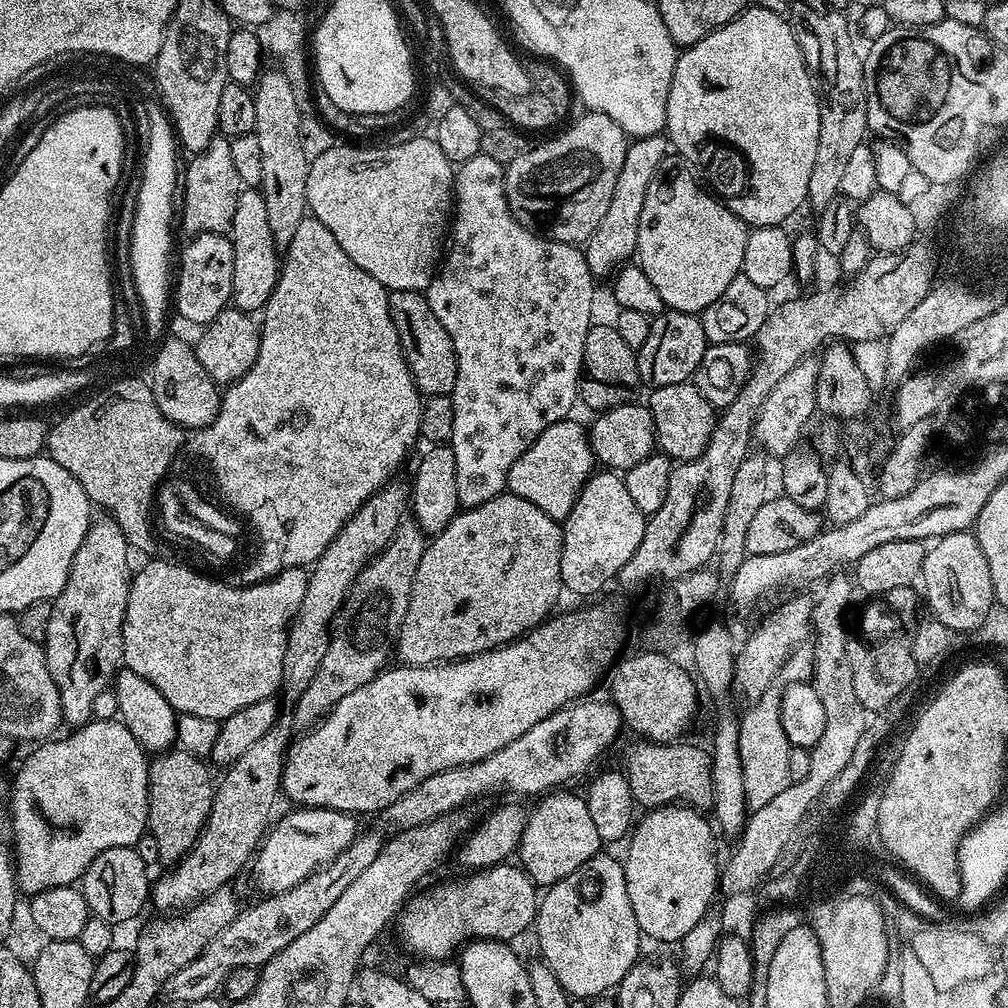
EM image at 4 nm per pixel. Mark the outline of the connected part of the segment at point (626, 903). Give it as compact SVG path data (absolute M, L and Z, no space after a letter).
M597 854L590 858L590 862L582 862L574 874L566 874L566 878L551 885L545 891L548 893L539 897L536 909L534 933L540 943L540 952L544 955L541 956L543 963L547 964L554 978L558 978L569 997L577 1001L584 1000L587 996L600 996L603 992L611 993L642 956L642 933L634 918L634 906L630 906L630 894L626 894L624 865L619 859L604 855Z

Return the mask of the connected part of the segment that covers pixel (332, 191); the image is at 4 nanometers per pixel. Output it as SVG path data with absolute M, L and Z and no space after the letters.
M427 135L414 138L410 142L402 142L398 146L377 146L377 148L333 146L330 150L326 150L326 154L318 154L318 158L314 158L309 163L309 176L306 178L306 200L307 211L318 222L322 222L322 226L326 226L326 230L330 230L330 234L334 234L334 238L338 238L338 246L342 246L342 250L346 250L350 262L354 262L354 266L362 266L362 270L366 270L366 274L370 274L370 278L378 278L378 282L382 282L382 286L389 292L401 292L402 290L424 292L438 271L438 265L442 260L442 249L446 244L446 229L449 227L450 213L454 208L454 165L446 158L446 154L442 154L435 139L429 138Z

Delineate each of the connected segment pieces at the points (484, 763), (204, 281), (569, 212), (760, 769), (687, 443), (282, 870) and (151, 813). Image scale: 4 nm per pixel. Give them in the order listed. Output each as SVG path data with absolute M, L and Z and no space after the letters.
M581 698L559 708L554 714L542 718L542 722L534 722L534 726L530 726L522 738L514 738L514 742L502 746L502 750L494 750L494 754L478 762L430 774L426 782L418 782L414 790L402 794L398 802L385 808L382 819L393 824L393 829L403 830L422 826L447 812L461 809L483 792L500 792L503 788L509 788L520 796L536 798L549 790L567 785L564 783L582 775L622 731L619 710L611 699L592 699Z
M202 232L189 240L180 256L180 273L174 276L174 312L192 324L207 326L232 299L234 250L231 239L219 232Z
M585 111L583 115L565 132L542 141L537 148L536 145L529 147L522 158L514 158L514 162L510 162L504 170L506 198L516 221L549 240L577 246L583 245L594 234L610 207L610 198L614 198L614 186L618 182L622 162L626 162L630 143L630 137L624 133L622 126L618 126L618 122L614 122L614 118L606 118L606 114L601 112Z
M769 690L764 692L751 705L748 713L741 715L738 751L742 760L743 781L746 788L746 802L749 809L755 810L766 806L766 802L778 798L782 790L792 780L790 762L788 761L789 742L786 730L782 730L780 717L780 692Z
M695 383L675 384L665 388L652 388L652 397L646 400L654 418L656 442L659 451L673 462L698 458L710 442L710 434L718 419L717 409L701 394Z
M297 807L296 812L288 812L269 827L265 837L260 841L256 855L250 861L252 880L260 894L285 892L310 874L319 872L350 846L358 835L357 817L333 808Z
M169 750L151 757L148 766L147 831L154 838L154 842L158 842L161 865L171 866L179 862L196 845L196 840L204 828L204 823L208 820L214 791L214 776L212 780L207 767L209 768L209 765L201 757L179 750Z

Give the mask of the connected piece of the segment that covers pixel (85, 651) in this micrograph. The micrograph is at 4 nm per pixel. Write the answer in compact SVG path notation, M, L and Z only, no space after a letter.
M111 518L97 519L74 554L66 586L52 601L50 626L43 642L46 666L61 694L61 714L68 726L92 719L94 698L109 691L124 658L122 626L130 583L130 549L122 530Z

